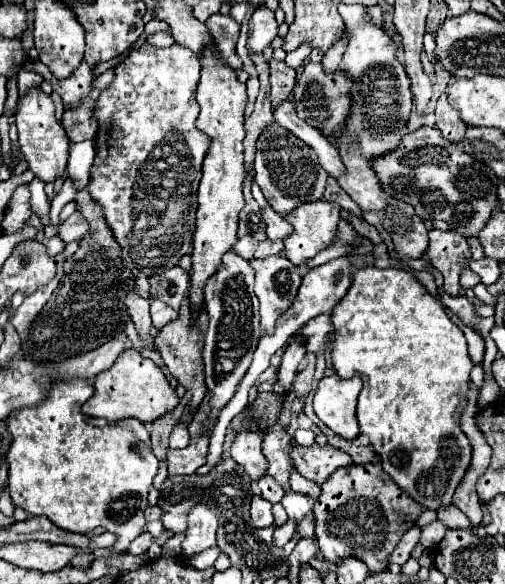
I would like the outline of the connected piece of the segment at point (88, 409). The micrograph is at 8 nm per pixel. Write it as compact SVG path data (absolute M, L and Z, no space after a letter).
M126 349L116 359L112 369L100 373L94 381L94 387L96 387L96 393L92 399L88 399L82 405L82 411L90 417L104 417L108 421L120 421L126 417L134 417L142 423L152 423L160 419L162 415L174 411L180 403L180 397L168 385L162 369L154 361L144 359L134 349Z

